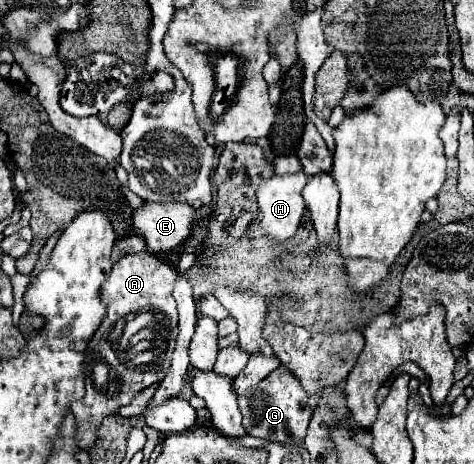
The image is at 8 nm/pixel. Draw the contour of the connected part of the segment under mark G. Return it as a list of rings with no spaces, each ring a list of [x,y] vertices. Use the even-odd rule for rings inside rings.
[[[278,366],[272,374],[268,374],[256,388],[250,388],[242,398],[238,398],[240,412],[244,416],[244,428],[250,436],[274,440],[274,442],[298,442],[304,440],[308,422],[312,418],[312,408],[308,408],[308,396],[302,392],[302,386],[286,368]]]

